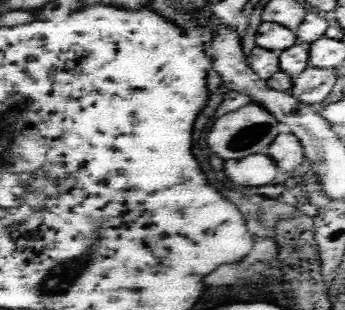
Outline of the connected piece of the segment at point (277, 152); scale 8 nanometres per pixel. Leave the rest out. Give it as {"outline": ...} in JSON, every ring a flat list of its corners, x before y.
{"outline":[[279,132,265,154,269,154,269,158,277,164,279,172,293,172,303,162,303,158,307,158,303,150,305,148,295,134]]}

